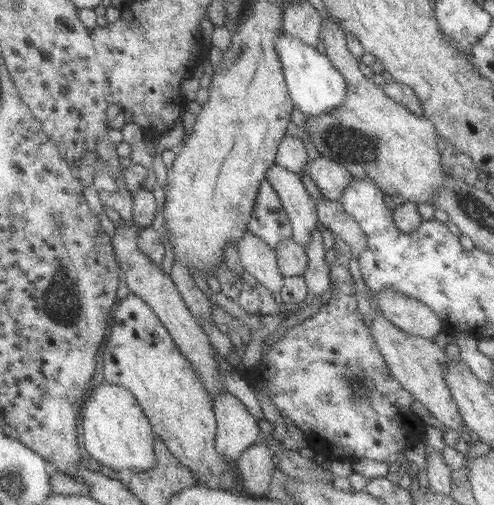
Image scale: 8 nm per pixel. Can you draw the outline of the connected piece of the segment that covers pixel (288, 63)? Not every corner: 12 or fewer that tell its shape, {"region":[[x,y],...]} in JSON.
{"region":[[284,29],[276,41],[289,97],[305,116],[340,106],[332,60]]}

